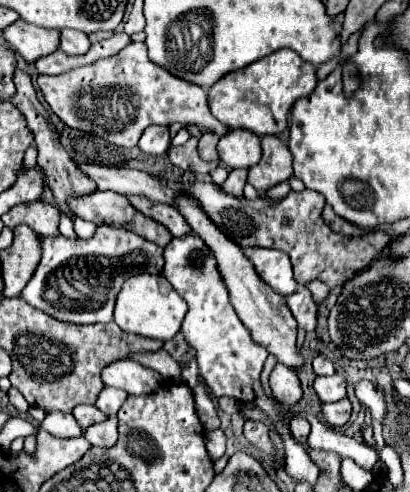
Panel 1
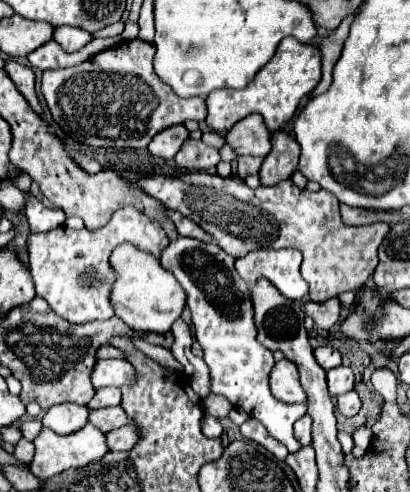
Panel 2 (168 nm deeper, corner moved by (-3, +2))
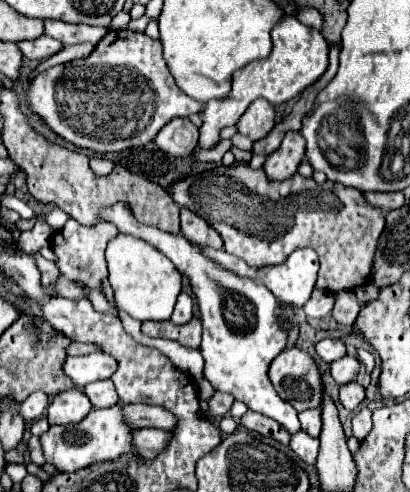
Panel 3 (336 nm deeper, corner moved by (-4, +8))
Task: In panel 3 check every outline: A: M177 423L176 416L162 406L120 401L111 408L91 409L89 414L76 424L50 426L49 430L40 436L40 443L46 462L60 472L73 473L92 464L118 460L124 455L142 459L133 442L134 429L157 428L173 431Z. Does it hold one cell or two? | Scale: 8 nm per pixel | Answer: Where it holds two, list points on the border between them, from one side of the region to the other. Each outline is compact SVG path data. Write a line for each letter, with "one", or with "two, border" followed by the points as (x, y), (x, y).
A: two, border (124, 403), (122, 414), (133, 429)

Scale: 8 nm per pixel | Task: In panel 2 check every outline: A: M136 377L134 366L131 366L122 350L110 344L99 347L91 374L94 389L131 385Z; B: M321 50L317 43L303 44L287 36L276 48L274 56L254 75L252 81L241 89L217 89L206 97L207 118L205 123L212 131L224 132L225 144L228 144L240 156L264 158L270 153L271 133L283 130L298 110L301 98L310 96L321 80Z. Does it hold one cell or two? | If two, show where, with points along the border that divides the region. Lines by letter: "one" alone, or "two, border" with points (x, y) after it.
A: two, border (97, 359), (112, 358), (126, 359)
B: two, border (224, 132), (240, 119), (252, 113), (259, 114), (263, 123), (271, 132)

